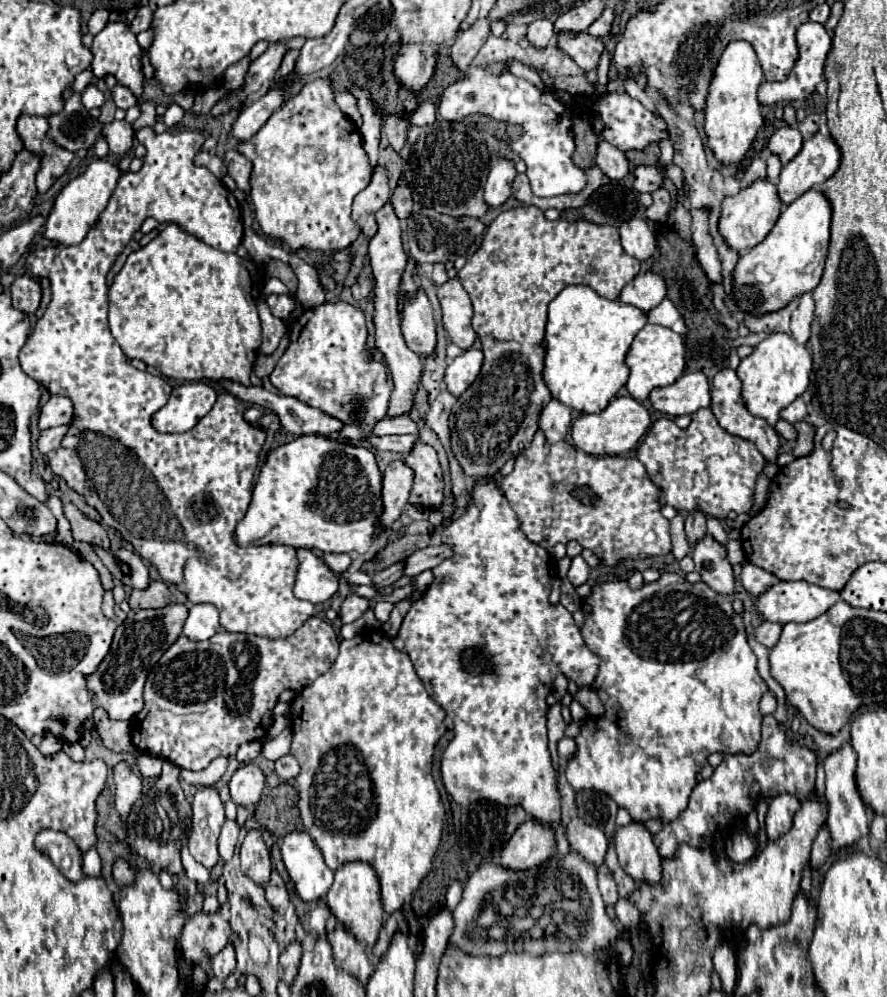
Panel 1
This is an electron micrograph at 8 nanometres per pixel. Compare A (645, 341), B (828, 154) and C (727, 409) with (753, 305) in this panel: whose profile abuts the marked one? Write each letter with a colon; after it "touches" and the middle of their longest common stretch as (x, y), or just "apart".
A: apart
B: touches (801, 195)
C: apart

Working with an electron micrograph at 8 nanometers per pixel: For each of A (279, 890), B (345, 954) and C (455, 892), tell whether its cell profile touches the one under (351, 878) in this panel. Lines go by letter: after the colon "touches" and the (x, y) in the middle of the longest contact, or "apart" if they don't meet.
A: apart
B: touches (354, 936)
C: apart

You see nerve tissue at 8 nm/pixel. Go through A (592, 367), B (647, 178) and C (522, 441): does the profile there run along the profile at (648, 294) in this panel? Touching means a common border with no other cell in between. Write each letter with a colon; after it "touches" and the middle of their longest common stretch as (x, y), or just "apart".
A: touches (633, 306)
B: apart
C: touches (626, 284)

